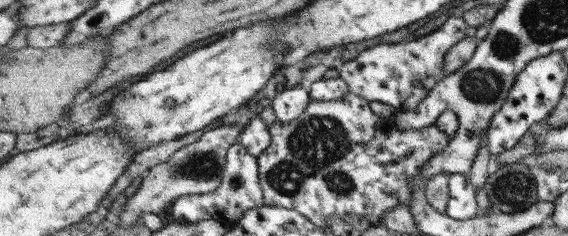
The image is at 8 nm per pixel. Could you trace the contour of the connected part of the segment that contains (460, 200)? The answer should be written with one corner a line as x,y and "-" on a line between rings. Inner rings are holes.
441,172
448,176
448,208
447,215
455,218
456,220
468,220
477,216
480,211
478,202
476,202
476,187
470,182
469,175
467,173
449,173

